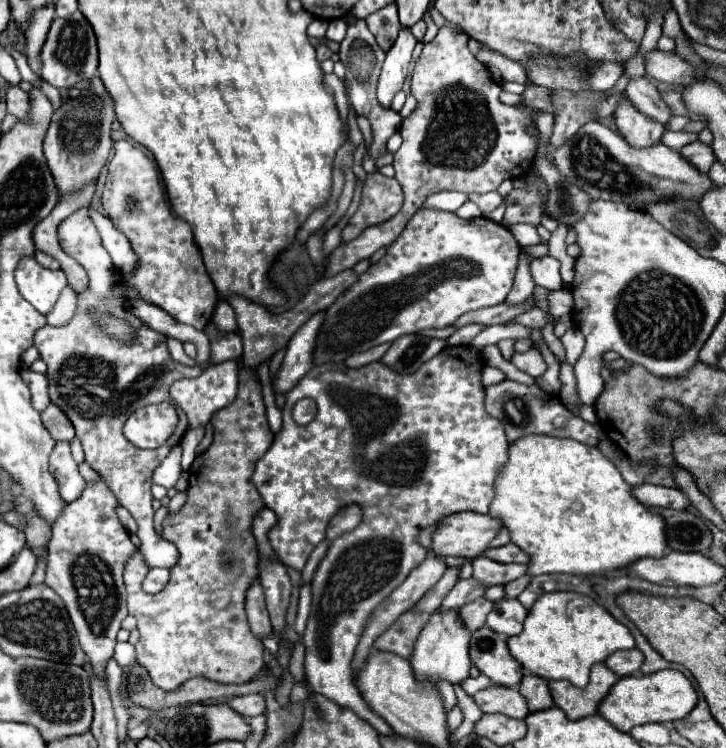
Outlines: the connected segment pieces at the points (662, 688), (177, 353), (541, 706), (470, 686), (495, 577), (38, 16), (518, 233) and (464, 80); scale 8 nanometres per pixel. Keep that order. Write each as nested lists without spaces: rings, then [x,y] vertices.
[[[660,670],[648,676],[626,676],[610,688],[606,698],[598,706],[598,714],[606,718],[620,732],[646,722],[674,722],[684,718],[696,706],[696,690],[692,682],[680,670]]]
[[[168,340],[168,350],[170,354],[172,354],[172,358],[176,360],[176,362],[180,362],[180,364],[188,364],[188,366],[194,366],[194,360],[192,358],[188,358],[186,354],[184,354],[184,350],[181,344],[179,344],[180,340]]]
[[[534,674],[524,676],[524,680],[520,682],[520,688],[518,690],[528,700],[530,712],[546,710],[546,708],[552,708],[554,706],[552,696],[550,696],[550,690],[548,690],[548,680],[544,680],[540,676],[534,676]]]
[[[468,678],[468,680],[464,680],[464,684],[460,684],[470,696],[474,696],[478,690],[484,690],[484,688],[488,688],[488,686],[492,686],[492,682],[486,678],[486,680],[474,680],[474,678]]]
[[[478,556],[474,562],[474,578],[484,582],[486,586],[492,584],[508,584],[526,574],[526,564],[500,564],[488,560],[486,556]]]
[[[46,2],[44,8],[32,12],[32,16],[28,18],[28,26],[24,28],[24,42],[26,42],[26,58],[28,58],[28,66],[32,68],[32,72],[38,76],[38,80],[44,84],[44,78],[40,78],[40,68],[42,68],[42,60],[40,60],[40,48],[44,46],[48,28],[52,26],[54,20],[54,2]]]
[[[516,224],[510,228],[510,231],[522,247],[544,243],[534,225]]]
[[[444,24],[436,38],[424,44],[412,74],[412,96],[418,106],[402,122],[400,136],[404,142],[394,152],[392,162],[396,180],[404,190],[404,206],[390,220],[368,226],[358,238],[340,244],[328,256],[322,278],[352,268],[378,248],[390,246],[430,194],[442,190],[484,194],[496,190],[504,178],[524,178],[532,168],[538,144],[534,114],[540,110],[530,106],[512,108],[498,100],[500,84],[490,78],[488,68],[468,50],[468,36],[460,28]]]

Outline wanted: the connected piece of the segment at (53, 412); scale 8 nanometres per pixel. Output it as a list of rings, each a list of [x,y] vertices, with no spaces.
[[[50,404],[50,406],[42,412],[42,422],[44,422],[46,430],[50,432],[50,436],[52,436],[54,440],[66,440],[68,444],[72,444],[72,440],[76,438],[76,432],[74,432],[70,420],[68,420],[66,414],[64,414],[58,406],[54,406],[54,404]]]

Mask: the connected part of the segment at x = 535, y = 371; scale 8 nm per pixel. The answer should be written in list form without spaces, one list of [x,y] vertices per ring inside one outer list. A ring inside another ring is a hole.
[[[528,350],[524,354],[514,354],[512,356],[512,364],[518,366],[522,372],[530,374],[532,378],[542,376],[546,372],[546,368],[548,368],[546,362],[544,362],[544,358],[542,358],[542,354],[536,352],[536,350]]]

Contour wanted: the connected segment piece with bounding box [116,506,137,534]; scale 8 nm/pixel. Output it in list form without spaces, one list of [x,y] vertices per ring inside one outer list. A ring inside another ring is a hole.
[[[118,506],[118,508],[116,508],[116,512],[118,512],[120,522],[125,527],[125,529],[130,534],[135,534],[137,532],[137,524],[132,518],[131,514],[122,506]]]

